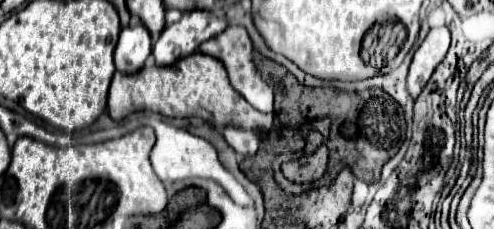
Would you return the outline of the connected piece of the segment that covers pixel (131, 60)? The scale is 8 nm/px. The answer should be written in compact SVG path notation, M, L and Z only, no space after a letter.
M130 20L130 26L126 26L120 32L120 40L114 50L114 64L118 72L134 74L138 72L146 58L150 56L152 40L150 32L142 26L140 20Z

